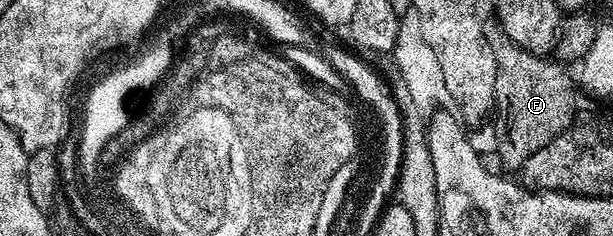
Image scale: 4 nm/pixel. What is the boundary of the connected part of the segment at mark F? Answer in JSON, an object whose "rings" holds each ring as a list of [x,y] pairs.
{"rings":[[[485,22],[484,32],[496,62],[495,154],[500,155],[506,166],[519,169],[527,159],[534,157],[534,153],[538,153],[538,149],[542,149],[542,145],[550,145],[558,133],[572,124],[578,114],[575,99],[577,88],[573,76],[571,79],[559,62],[522,49],[522,45],[506,37],[499,23]]]}

